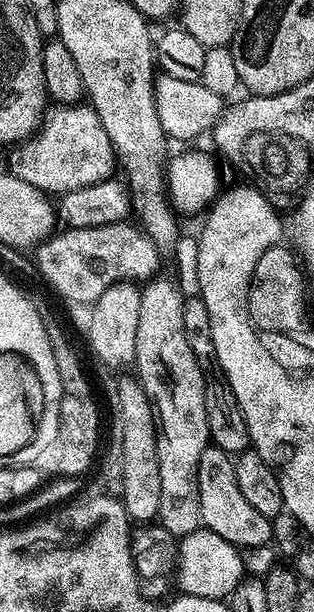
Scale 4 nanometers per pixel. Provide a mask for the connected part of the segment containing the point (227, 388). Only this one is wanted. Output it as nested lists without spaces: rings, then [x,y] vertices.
[[[189,294],[185,297],[183,330],[187,334],[188,344],[191,345],[191,354],[195,354],[195,362],[199,362],[199,370],[205,379],[207,426],[212,447],[221,448],[230,454],[244,452],[250,447],[247,422],[235,398],[235,390],[231,390],[231,382],[227,382],[223,366],[219,366],[219,354],[215,354],[215,338],[211,338],[211,314],[207,314],[207,306],[202,302],[200,295]]]

